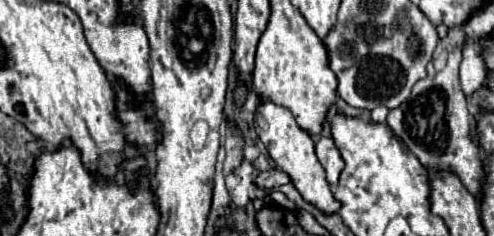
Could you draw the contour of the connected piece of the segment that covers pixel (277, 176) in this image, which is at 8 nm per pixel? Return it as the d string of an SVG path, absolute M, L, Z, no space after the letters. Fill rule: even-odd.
M270 168L268 172L260 172L256 178L256 184L266 190L272 190L272 188L278 188L278 186L290 184L290 182L292 182L292 178L280 168Z

